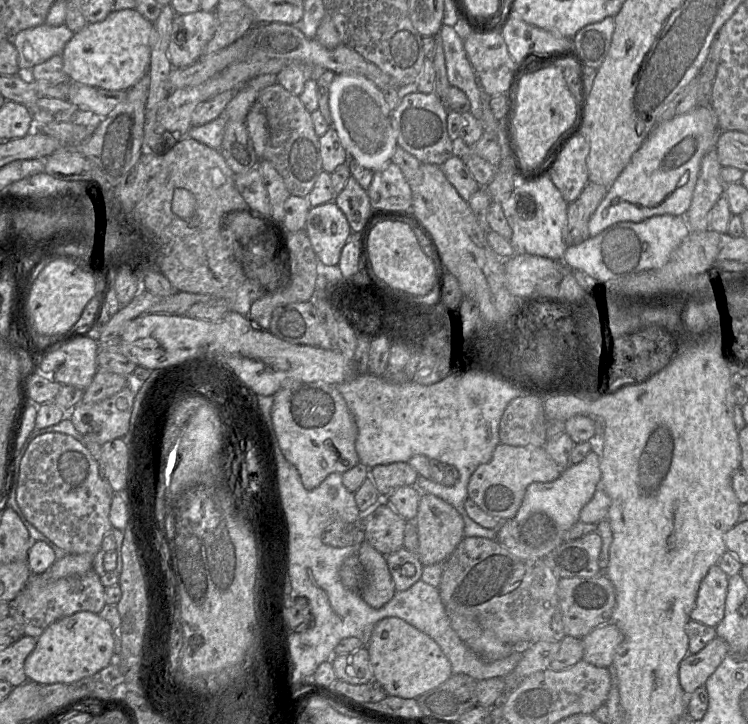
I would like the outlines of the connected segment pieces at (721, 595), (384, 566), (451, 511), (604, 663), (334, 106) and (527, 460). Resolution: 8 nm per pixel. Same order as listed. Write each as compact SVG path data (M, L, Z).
M715 564L710 567L700 583L696 603L690 619L701 624L716 627L724 617L728 590L727 574Z
M365 540L359 547L358 558L365 569L365 584L361 597L370 607L380 609L396 592L386 556Z
M421 493L418 513L414 520L418 530L418 556L424 566L444 563L464 537L464 521L460 513L445 500Z
M612 623L594 628L582 638L582 660L600 668L610 667L622 638L621 631Z
M338 74L329 87L329 108L332 127L347 152L346 163L349 165L354 159L373 172L384 170L391 163L398 144L392 110L381 89L364 76Z
M500 443L491 460L481 464L472 474L467 488L468 498L487 514L506 521L517 514L531 483L552 482L563 471L547 454L544 446L511 446Z

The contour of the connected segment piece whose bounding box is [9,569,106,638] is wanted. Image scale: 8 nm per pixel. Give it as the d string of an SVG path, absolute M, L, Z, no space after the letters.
M48 569L42 574L31 576L26 586L9 603L9 616L22 626L25 636L38 638L49 625L63 617L80 611L99 614L106 605L105 590L100 576L93 569L81 577L64 577L61 579L54 579L50 576Z

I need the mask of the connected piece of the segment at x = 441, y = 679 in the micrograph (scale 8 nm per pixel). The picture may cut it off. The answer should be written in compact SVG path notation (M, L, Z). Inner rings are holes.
M387 617L379 621L366 647L374 681L389 696L417 699L442 685L453 674L451 663L439 645L398 617Z

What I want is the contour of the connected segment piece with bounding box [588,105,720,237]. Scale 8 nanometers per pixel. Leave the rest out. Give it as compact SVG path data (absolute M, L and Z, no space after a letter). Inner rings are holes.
M698 105L691 111L666 122L658 123L641 147L632 155L629 163L620 173L596 208L588 223L590 237L619 222L638 223L655 215L670 214L685 216L689 209L693 191L704 155L715 149L720 129L717 118L709 105Z

